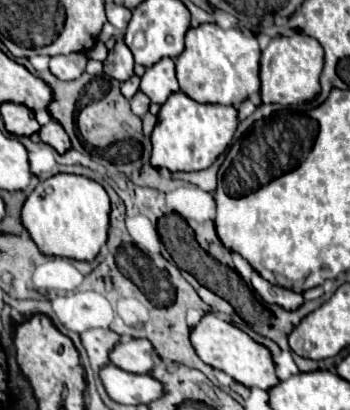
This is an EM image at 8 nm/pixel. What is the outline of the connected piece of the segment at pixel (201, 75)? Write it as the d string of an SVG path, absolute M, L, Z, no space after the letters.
M201 24L185 34L185 50L175 60L181 92L195 102L237 104L259 92L259 44L241 30L223 30L217 24Z

